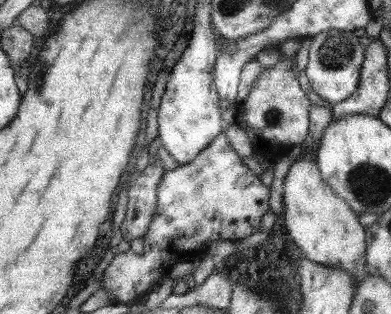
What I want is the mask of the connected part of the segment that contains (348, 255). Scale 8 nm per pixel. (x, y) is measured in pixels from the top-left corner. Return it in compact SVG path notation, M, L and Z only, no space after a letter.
M300 154L290 165L283 182L283 205L287 234L304 257L352 273L358 286L367 275L367 230L358 222L350 205L320 176L320 169L314 160L302 158Z

